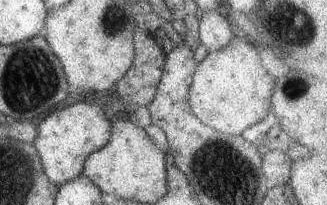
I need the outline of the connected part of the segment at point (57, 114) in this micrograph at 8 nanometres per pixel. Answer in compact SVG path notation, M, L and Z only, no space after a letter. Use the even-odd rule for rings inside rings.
M69 103L67 107L49 113L36 126L36 138L32 144L38 153L44 175L58 186L82 175L85 158L108 142L112 125L99 106L92 103Z

